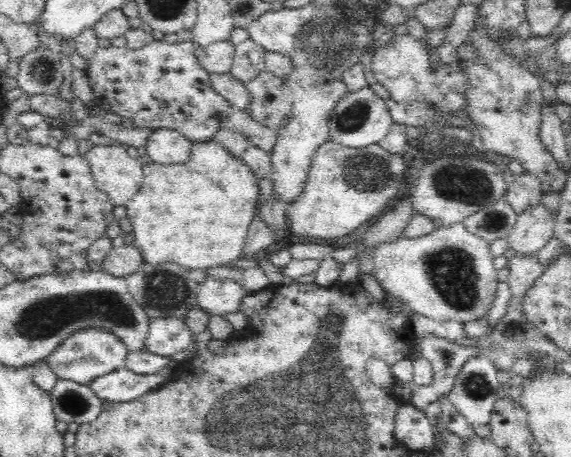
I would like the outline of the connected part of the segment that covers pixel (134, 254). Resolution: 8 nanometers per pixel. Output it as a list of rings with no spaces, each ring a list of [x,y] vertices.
[[[134,242],[113,247],[102,265],[111,275],[123,277],[136,272],[145,262],[143,248]]]

